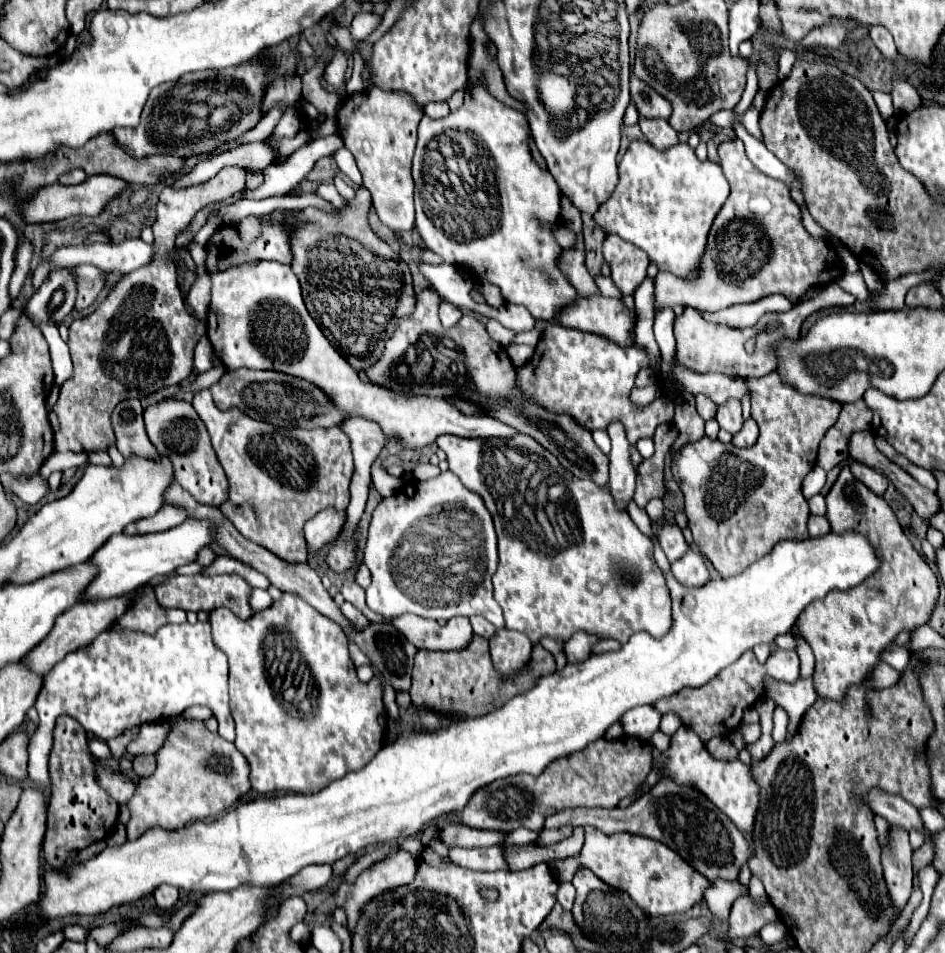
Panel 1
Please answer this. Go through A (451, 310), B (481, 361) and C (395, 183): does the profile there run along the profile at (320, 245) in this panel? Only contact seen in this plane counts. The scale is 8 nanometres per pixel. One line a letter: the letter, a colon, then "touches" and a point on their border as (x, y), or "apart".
A: apart
B: touches (393, 333)
C: touches (369, 192)

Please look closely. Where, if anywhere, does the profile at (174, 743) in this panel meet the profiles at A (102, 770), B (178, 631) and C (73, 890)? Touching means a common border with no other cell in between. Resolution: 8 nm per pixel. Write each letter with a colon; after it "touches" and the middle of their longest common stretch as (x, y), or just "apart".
A: touches (134, 793)
B: touches (225, 738)
C: touches (186, 824)

